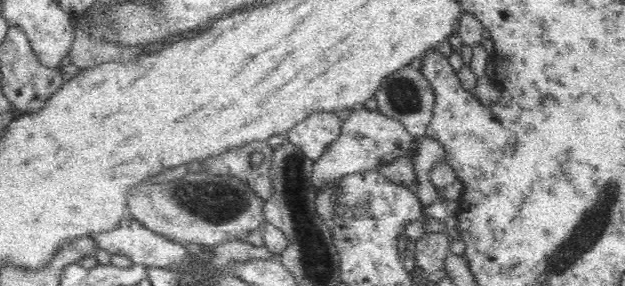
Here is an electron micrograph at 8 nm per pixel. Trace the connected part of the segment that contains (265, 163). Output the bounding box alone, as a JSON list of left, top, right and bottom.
[202,141,274,201]

